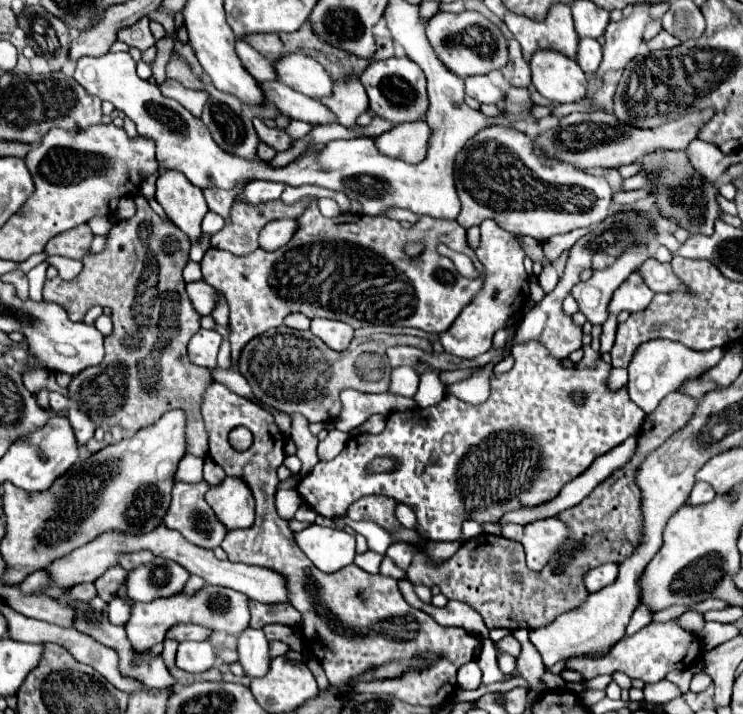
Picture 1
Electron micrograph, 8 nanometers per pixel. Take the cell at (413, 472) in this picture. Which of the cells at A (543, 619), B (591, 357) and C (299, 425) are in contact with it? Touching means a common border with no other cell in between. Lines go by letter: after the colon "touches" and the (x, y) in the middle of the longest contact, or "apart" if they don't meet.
A: touches (641, 424)
B: touches (587, 367)
C: touches (311, 469)

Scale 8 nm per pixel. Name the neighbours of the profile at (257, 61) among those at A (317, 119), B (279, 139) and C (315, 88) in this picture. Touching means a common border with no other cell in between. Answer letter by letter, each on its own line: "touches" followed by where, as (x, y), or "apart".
A: touches (268, 81)
B: apart
C: touches (276, 71)

